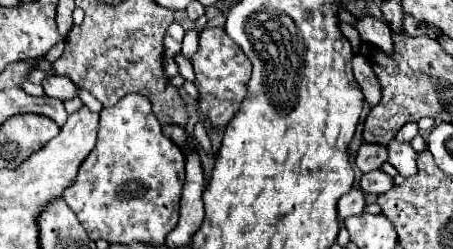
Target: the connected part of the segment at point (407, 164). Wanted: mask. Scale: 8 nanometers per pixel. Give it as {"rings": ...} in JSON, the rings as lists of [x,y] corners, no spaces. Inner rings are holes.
{"rings":[[[396,139],[388,143],[388,163],[392,163],[400,175],[404,177],[416,175],[418,173],[416,159],[418,159],[418,153],[412,149],[412,145],[398,143]]]}

